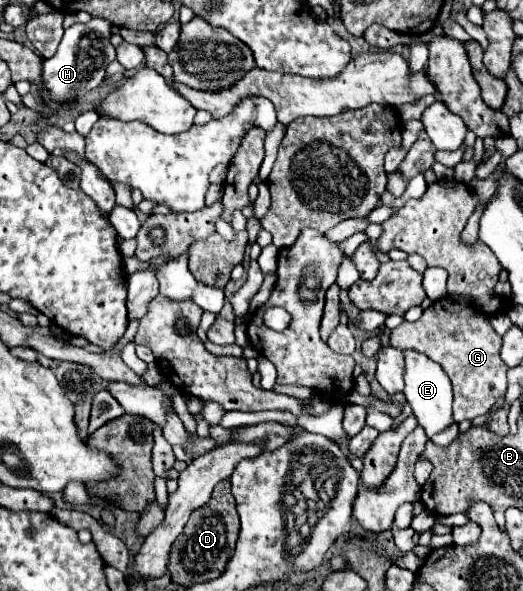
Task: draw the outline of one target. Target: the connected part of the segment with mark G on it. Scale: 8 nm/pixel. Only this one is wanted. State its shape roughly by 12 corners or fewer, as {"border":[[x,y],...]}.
{"border":[[451,298],[391,332],[439,362],[455,422],[507,390],[501,336]]}

